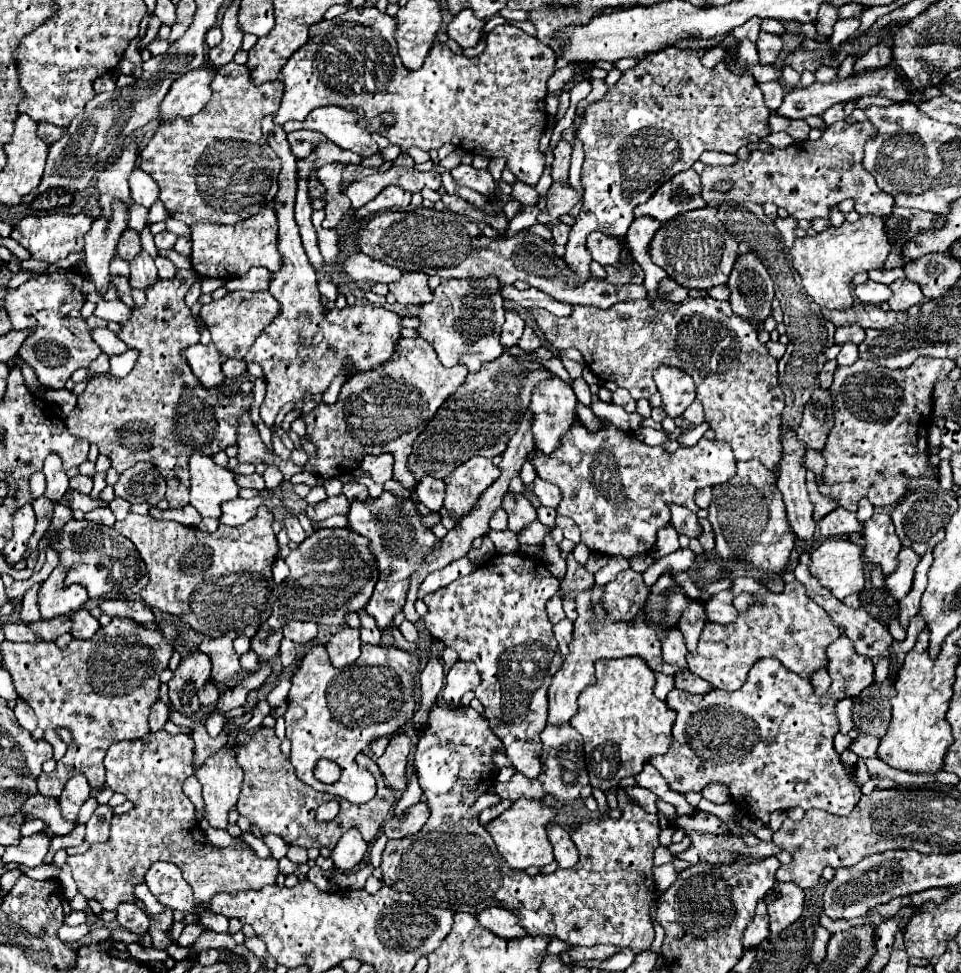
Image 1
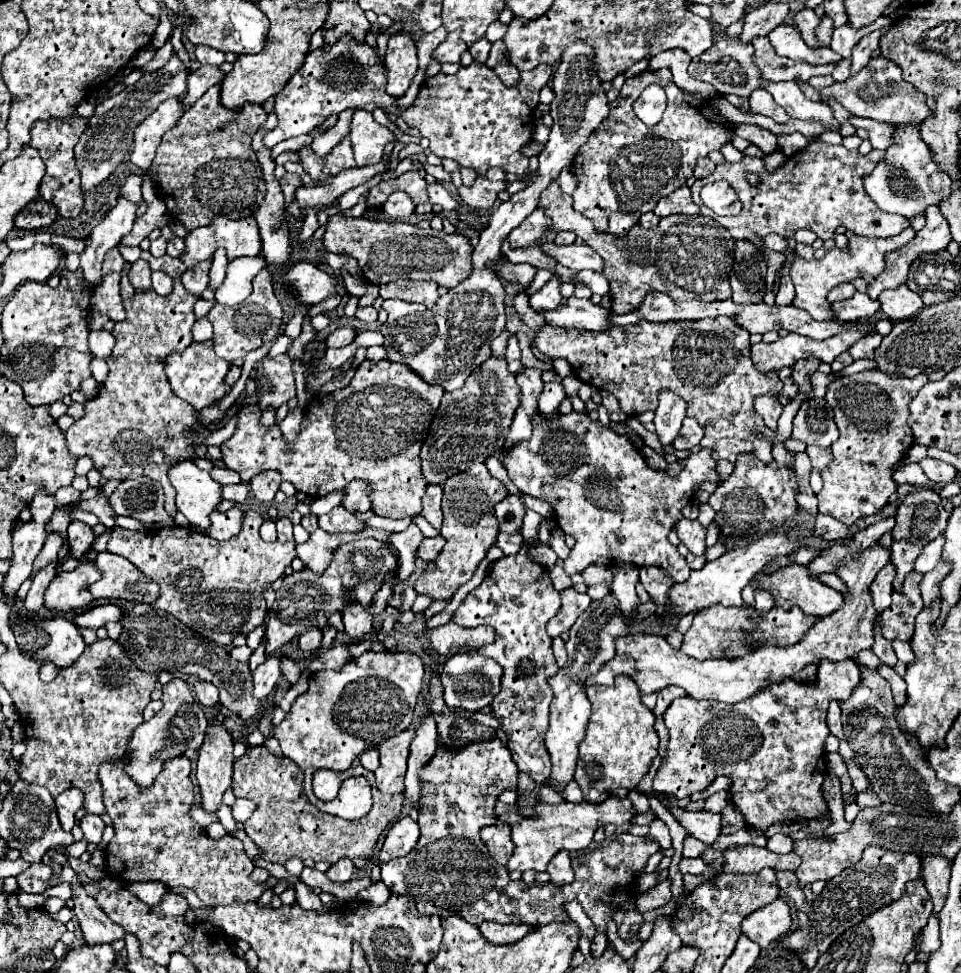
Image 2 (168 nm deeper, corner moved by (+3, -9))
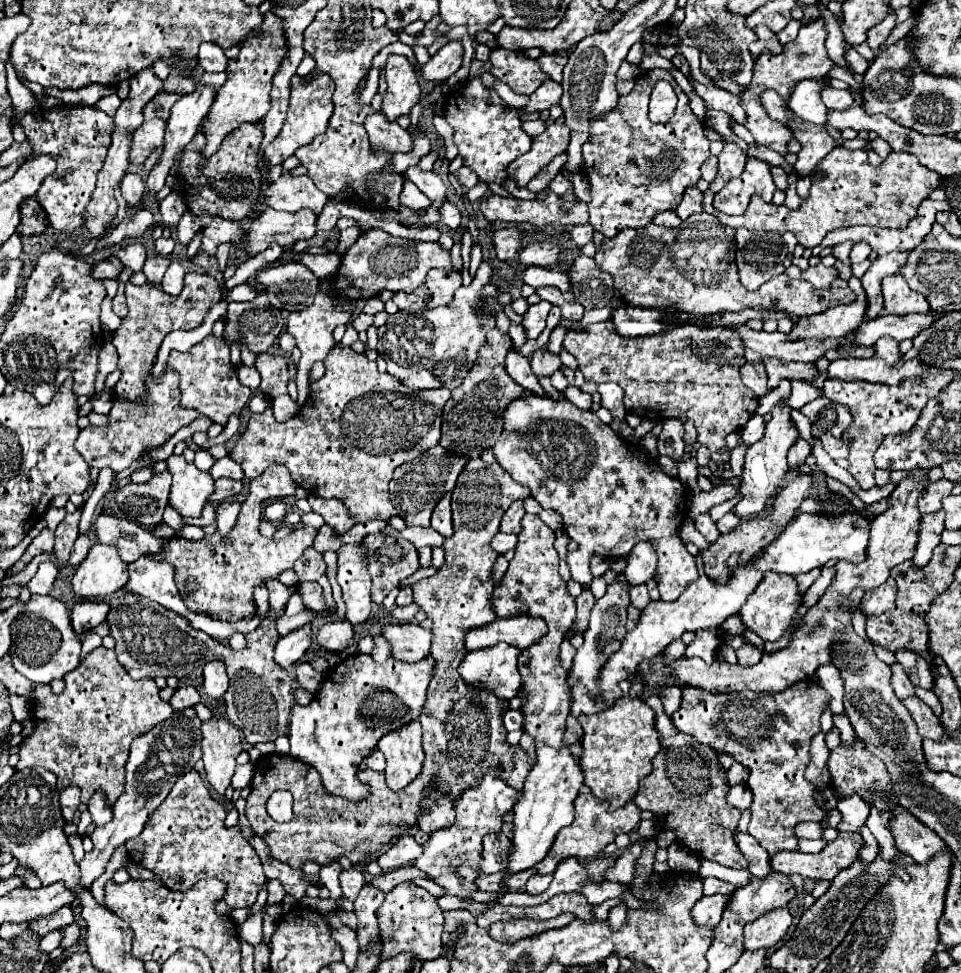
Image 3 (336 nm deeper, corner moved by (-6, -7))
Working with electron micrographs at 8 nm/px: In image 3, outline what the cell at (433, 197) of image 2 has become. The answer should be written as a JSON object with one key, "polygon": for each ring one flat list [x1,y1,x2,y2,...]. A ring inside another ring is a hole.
{"polygon":[[413,166,405,170,409,180,431,200,431,202,447,202,447,186,435,172,423,172,421,168]]}

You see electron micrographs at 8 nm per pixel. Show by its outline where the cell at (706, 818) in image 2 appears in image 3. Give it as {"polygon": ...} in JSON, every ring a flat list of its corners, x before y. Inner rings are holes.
{"polygon":[[735,830,733,832,733,840,737,844,737,848,741,850,741,854,745,856,747,860,747,868,751,874,763,878,769,874,769,854,757,844,757,840,753,840,753,836,745,834,745,832,739,832]]}

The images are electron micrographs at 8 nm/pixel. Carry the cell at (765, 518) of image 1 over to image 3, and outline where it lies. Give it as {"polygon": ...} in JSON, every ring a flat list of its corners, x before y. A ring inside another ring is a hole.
{"polygon":[[775,406,771,410,771,414,773,414,773,418,767,424,767,434,759,442,751,444,747,448,747,454,745,454,745,466,743,466,743,474,741,474,741,486,739,486,741,500,733,508,733,514,739,516,741,520,757,516,757,514,761,514,769,508,769,504,773,502,773,496,777,494,777,488,779,488,781,480,785,478,785,474,789,470,787,452,799,436,799,432,789,426,789,420,791,420,789,418,789,408]]}

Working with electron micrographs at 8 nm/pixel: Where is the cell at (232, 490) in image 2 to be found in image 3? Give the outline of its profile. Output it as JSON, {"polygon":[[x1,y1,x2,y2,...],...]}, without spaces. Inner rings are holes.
{"polygon":[[219,478,215,482,215,492,213,492,213,500,211,502,223,502,223,500,235,498,237,494,241,494,241,490,243,490,243,482,241,480]]}

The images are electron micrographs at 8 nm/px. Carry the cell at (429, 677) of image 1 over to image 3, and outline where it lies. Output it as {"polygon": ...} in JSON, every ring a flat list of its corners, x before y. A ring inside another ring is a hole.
{"polygon":[[425,786,423,788,423,802,419,812,419,828,431,834,437,828,449,828,455,822,453,812,453,800,443,792,437,790,437,786]]}

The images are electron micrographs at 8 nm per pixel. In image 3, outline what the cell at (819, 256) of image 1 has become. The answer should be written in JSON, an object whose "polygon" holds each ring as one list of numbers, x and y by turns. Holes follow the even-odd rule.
{"polygon":[[819,262,817,266,809,266,807,270,803,270,803,278,819,290,827,290,839,278,839,272,835,268,827,268]]}

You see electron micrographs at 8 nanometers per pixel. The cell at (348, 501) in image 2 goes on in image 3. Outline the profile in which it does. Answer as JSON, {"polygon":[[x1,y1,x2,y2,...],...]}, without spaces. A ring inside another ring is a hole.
{"polygon":[[309,496,309,504,313,512,319,512,327,524,335,528,337,534,345,534,353,524,355,516,351,516,349,508,345,508,345,502,339,498,321,498,321,496]]}

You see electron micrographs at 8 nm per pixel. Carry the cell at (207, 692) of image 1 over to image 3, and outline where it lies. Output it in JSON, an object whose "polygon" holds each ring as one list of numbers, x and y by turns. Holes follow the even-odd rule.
{"polygon":[[221,662,205,664,205,668,203,668,203,694,213,700,219,700,227,692,227,686,229,686,229,678,227,678,225,666]]}

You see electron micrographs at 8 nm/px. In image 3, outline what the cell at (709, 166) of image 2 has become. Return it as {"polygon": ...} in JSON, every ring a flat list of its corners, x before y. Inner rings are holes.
{"polygon":[[712,155,701,165,702,178,708,183,711,183,717,175,717,166,718,158]]}

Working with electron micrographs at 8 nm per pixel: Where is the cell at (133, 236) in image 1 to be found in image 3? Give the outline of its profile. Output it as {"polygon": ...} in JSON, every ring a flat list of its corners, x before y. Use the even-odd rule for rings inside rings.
{"polygon":[[109,256,107,260,99,262,99,264,93,264,93,276,105,280,105,278,117,278,123,270,123,262,117,258,117,256]]}

